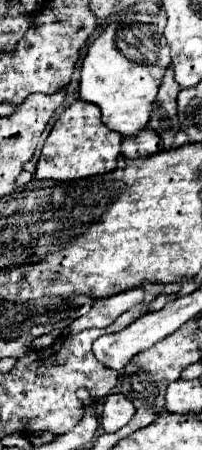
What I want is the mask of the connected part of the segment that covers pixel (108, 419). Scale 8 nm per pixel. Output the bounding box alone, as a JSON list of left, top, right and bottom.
[102,393,136,433]

